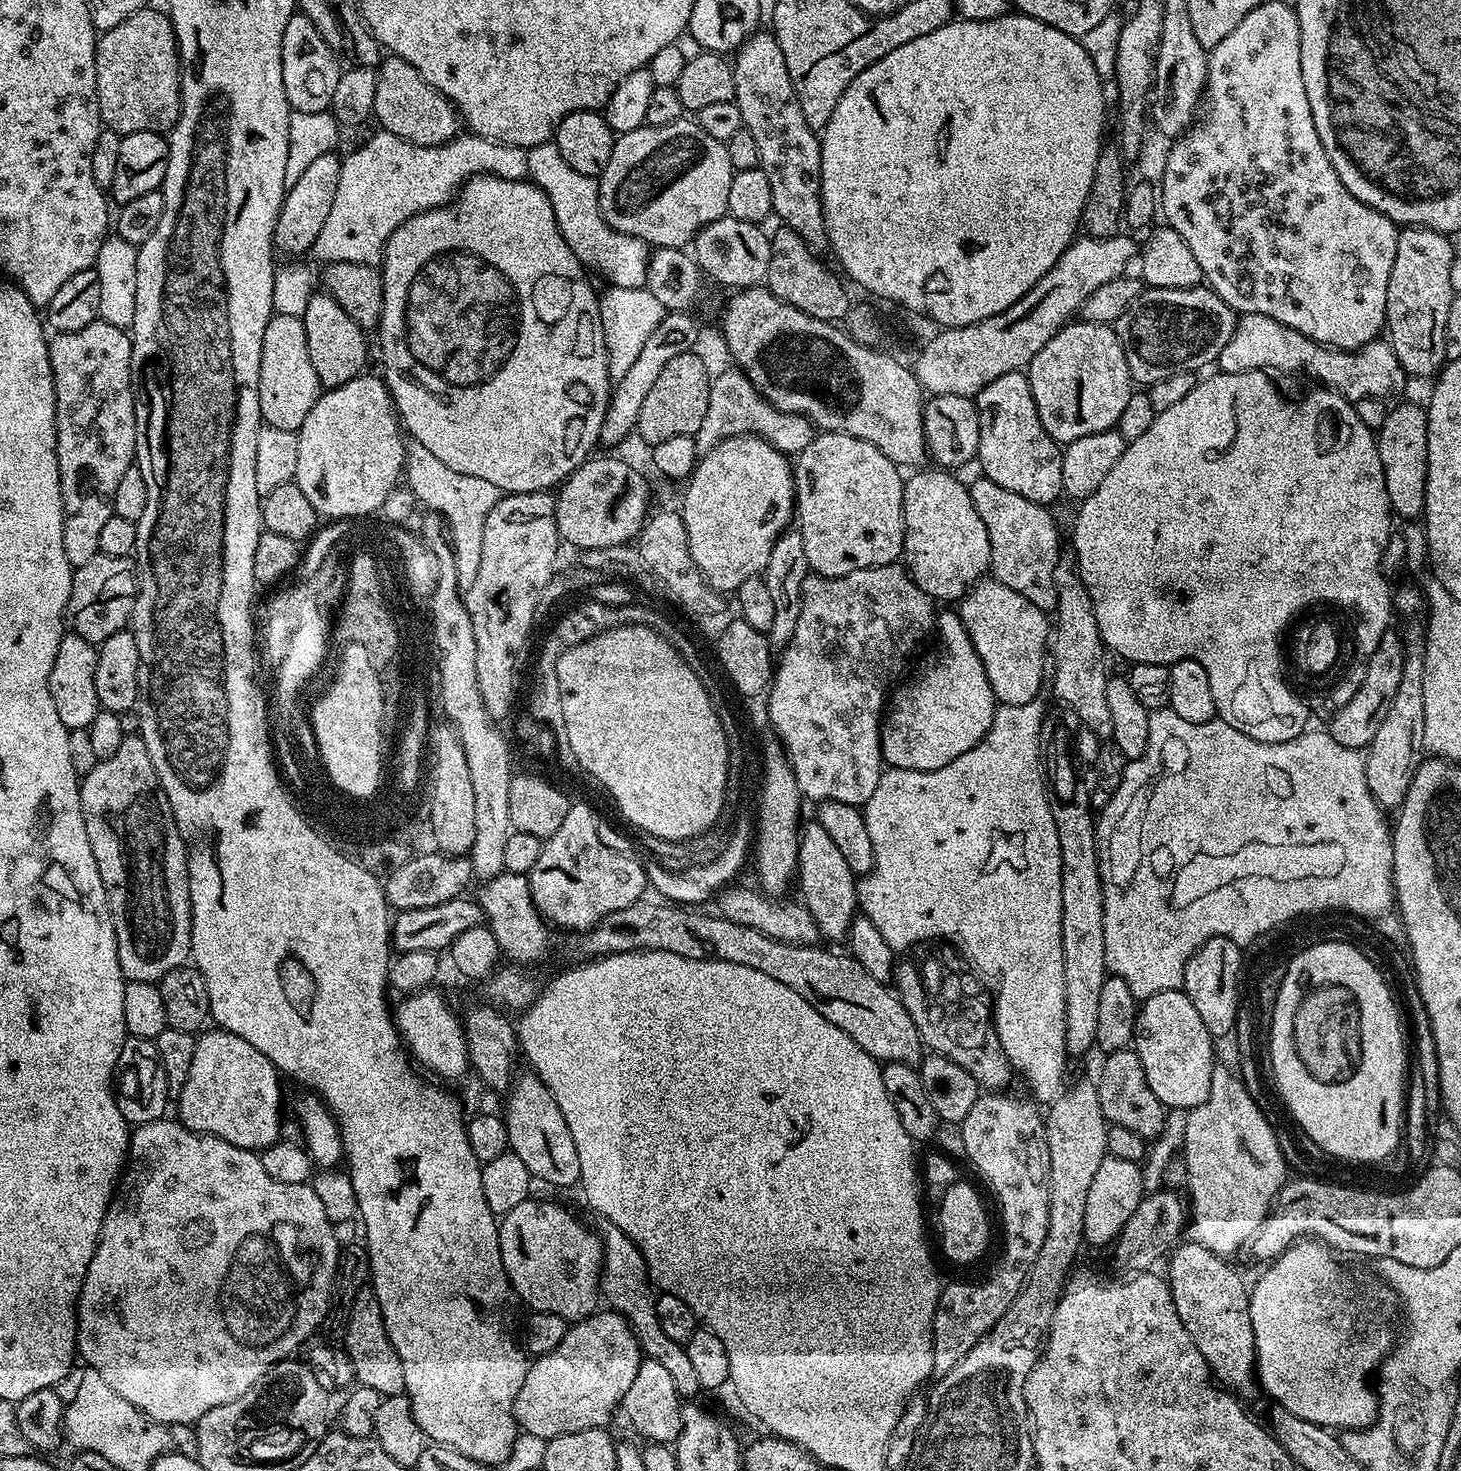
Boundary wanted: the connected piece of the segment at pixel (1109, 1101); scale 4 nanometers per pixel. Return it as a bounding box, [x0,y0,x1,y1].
[1094,1047,1166,1142]

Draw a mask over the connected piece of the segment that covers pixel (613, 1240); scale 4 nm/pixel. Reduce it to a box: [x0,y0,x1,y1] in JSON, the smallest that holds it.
[598,1222,698,1398]

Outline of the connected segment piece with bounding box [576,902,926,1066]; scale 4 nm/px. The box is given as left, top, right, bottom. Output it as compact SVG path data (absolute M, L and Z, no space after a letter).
M637 902L622 910L614 910L614 914L602 918L577 939L580 940L576 944L577 950L584 958L613 956L619 952L669 952L682 954L682 958L721 960L734 962L738 966L750 966L750 970L762 970L762 974L767 974L769 978L778 978L778 982L782 982L782 986L790 986L794 994L802 994L802 998L806 998L806 1002L810 1002L810 1006L814 1006L814 1010L818 1010L826 1022L834 1022L838 1030L850 1034L850 1038L854 1038L854 1042L858 1042L858 1046L862 1046L862 1050L866 1050L866 1054L870 1054L873 1060L884 1064L902 1062L916 1066L924 1059L926 1045L918 1034L918 1026L914 1026L914 1018L910 1018L906 1006L902 1006L899 995L889 985L878 982L878 978L870 978L862 962L850 954L831 952L816 944L787 944L762 934L762 930L738 926L718 914L703 916L696 912L700 910L688 906L677 906L671 902L644 903Z

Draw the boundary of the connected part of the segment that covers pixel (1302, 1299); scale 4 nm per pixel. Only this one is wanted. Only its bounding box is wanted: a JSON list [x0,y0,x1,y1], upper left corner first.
[1248,1238,1398,1430]

